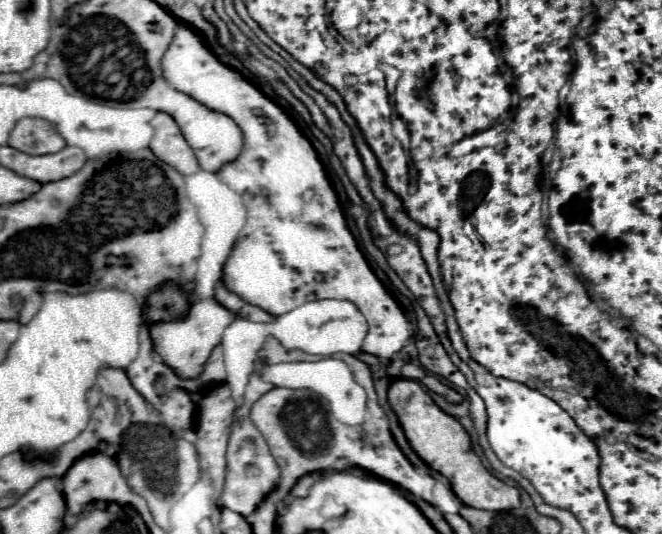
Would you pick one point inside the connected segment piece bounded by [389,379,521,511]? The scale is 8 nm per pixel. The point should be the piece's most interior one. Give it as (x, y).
(439, 440)

